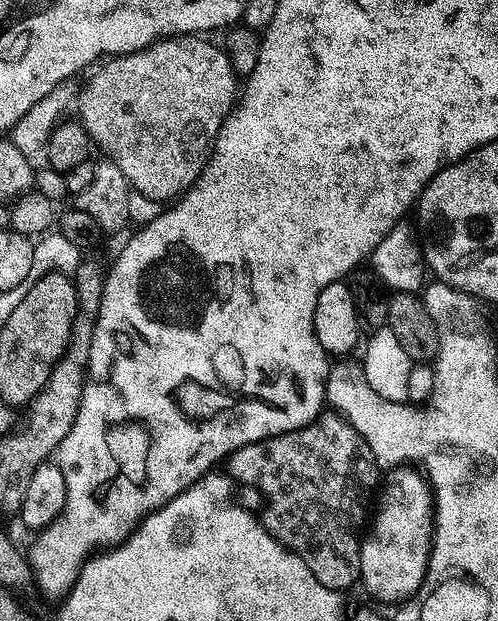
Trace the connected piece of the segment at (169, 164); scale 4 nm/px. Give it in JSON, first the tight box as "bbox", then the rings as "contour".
{"bbox":[76,35,240,202],"contour":[[[197,35],[175,36],[169,40],[159,40],[157,44],[152,44],[142,52],[133,52],[128,56],[116,56],[107,59],[105,63],[97,69],[98,73],[87,82],[81,85],[80,91],[76,97],[77,119],[84,126],[84,130],[90,135],[91,141],[103,148],[105,155],[124,174],[124,178],[130,184],[135,193],[147,196],[150,200],[166,200],[165,202],[174,202],[181,197],[183,192],[193,188],[196,178],[204,170],[207,160],[210,158],[210,152],[214,149],[214,140],[218,137],[218,131],[224,126],[224,122],[230,113],[236,107],[236,101],[240,96],[240,77],[235,72],[232,62],[226,57],[225,51],[214,44],[209,44],[209,39],[199,38]]]}

